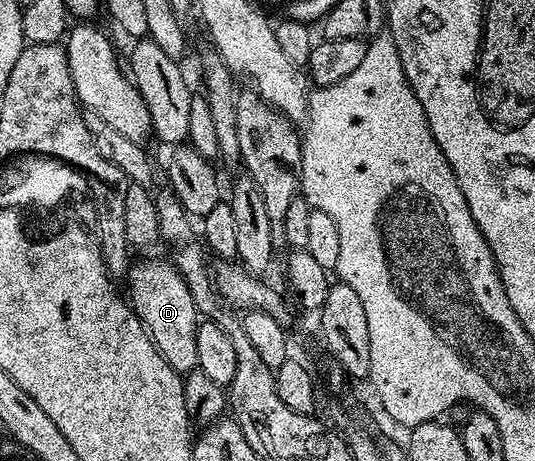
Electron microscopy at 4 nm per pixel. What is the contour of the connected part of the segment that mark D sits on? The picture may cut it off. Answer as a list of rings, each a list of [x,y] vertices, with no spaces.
[[[169,260],[142,261],[130,273],[130,306],[140,323],[148,331],[152,343],[164,355],[164,363],[180,375],[185,375],[198,368],[196,355],[196,331],[200,324],[200,314],[188,291],[188,283],[171,265]]]

